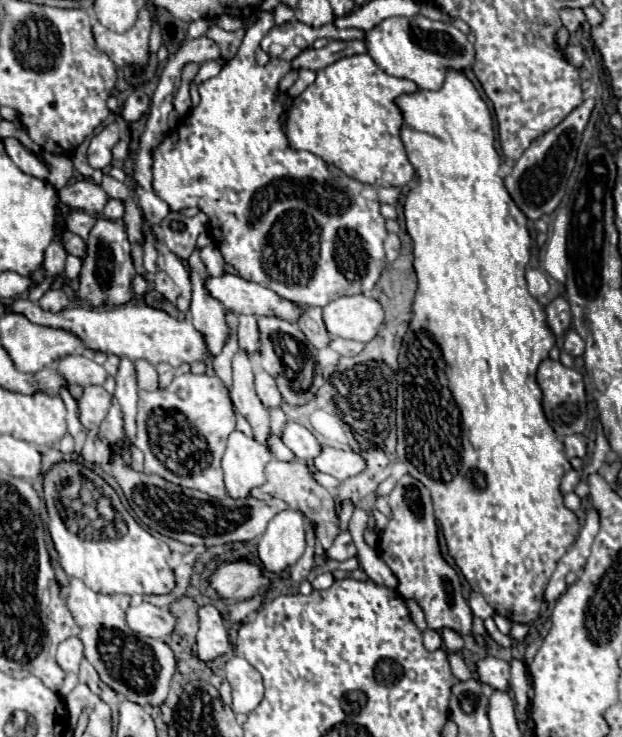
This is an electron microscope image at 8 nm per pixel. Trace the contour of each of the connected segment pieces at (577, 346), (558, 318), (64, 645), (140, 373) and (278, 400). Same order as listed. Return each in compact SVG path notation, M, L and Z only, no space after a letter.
M571 328L571 330L565 334L563 348L565 348L565 352L571 354L571 356L581 356L581 354L585 352L585 342L583 342L583 338Z
M565 296L555 298L545 308L545 312L547 312L547 324L549 324L549 328L553 330L553 334L557 338L561 338L569 330L569 326L571 326L571 310L569 310L567 298Z
M67 638L57 648L57 664L65 672L77 672L83 660L83 642L79 638Z
M135 360L137 368L137 384L141 390L157 390L157 370L147 360Z
M257 372L255 374L255 390L263 406L267 408L279 408L283 404L283 398L279 396L279 390L275 386L275 378L269 376L267 372Z

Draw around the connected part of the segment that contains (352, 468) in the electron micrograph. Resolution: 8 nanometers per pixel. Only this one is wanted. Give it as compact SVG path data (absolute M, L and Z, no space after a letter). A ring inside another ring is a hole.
M329 446L323 448L323 452L313 460L313 464L315 464L315 468L319 472L331 474L331 476L335 476L339 480L347 480L351 476L357 476L367 466L367 462L363 460L361 454L335 450L335 448L329 448Z

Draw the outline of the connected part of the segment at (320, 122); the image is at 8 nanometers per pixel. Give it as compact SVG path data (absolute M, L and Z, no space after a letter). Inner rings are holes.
M369 54L337 60L317 72L315 84L295 98L287 116L289 144L295 150L313 152L359 182L403 188L415 180L415 168L399 136L403 114L395 98L417 90L415 82L385 74Z

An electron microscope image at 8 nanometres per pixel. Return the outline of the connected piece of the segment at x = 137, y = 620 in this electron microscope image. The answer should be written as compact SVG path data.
M149 602L129 606L127 624L133 632L149 638L165 638L175 630L173 614L167 608L157 608Z

